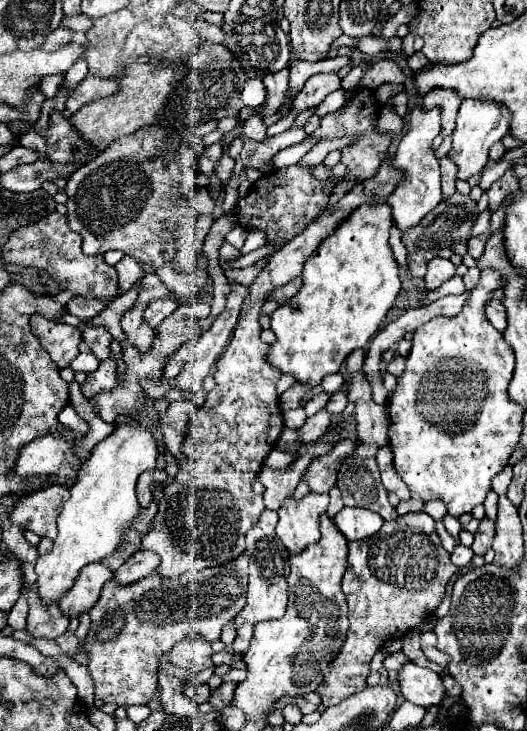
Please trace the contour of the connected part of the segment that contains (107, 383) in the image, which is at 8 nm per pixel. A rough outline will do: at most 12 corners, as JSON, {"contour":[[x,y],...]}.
{"contour":[[100,363],[80,389],[86,399],[114,389],[116,363]]}

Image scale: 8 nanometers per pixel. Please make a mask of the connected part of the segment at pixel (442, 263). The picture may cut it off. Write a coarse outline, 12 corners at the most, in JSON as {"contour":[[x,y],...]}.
{"contour":[[434,257],[424,275],[424,289],[432,291],[454,275],[450,259]]}

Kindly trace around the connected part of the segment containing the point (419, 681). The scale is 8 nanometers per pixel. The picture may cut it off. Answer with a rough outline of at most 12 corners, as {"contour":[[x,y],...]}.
{"contour":[[414,663],[398,685],[406,701],[426,709],[446,697],[440,675]]}

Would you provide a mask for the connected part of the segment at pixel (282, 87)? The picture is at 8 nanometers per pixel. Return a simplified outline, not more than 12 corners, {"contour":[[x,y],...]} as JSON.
{"contour":[[288,69],[264,77],[266,101],[256,115],[274,115],[288,89]]}

